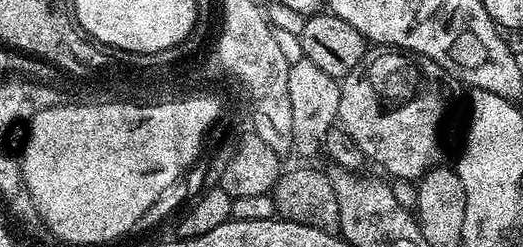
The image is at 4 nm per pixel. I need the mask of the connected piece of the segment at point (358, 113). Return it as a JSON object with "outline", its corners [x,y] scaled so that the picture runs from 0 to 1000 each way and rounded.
{"outline":[[[730,194],[650,316],[648,506],[669,538],[696,632],[707,656],[723,652],[746,721],[803,721],[815,684],[845,664],[843,518],[859,457],[857,336],[839,255],[797,215]]]}

